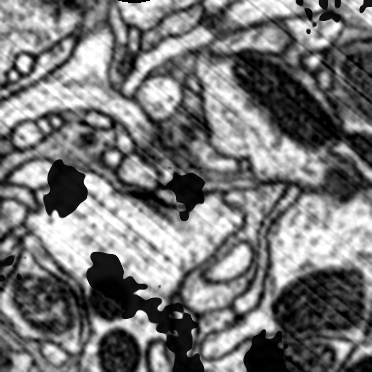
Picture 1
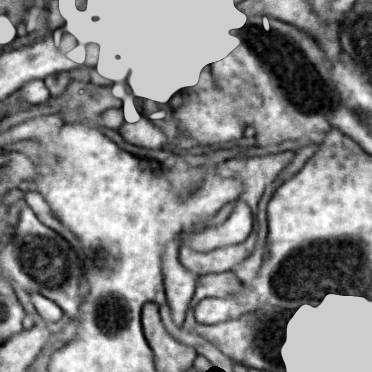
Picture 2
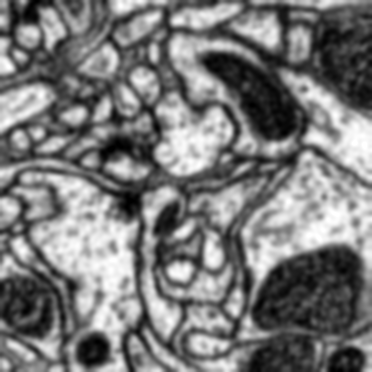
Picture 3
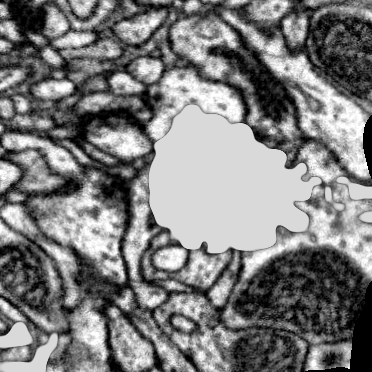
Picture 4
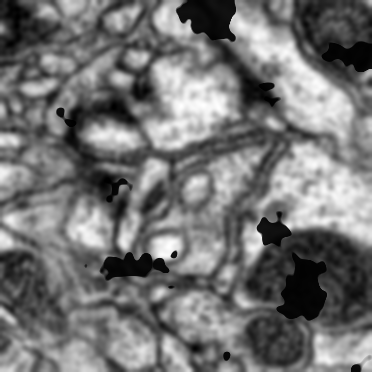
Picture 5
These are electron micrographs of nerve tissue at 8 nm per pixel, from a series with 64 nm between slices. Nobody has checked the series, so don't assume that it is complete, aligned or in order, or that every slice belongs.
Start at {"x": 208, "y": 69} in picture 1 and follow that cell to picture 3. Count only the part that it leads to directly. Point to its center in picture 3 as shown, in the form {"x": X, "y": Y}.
{"x": 218, "y": 68}

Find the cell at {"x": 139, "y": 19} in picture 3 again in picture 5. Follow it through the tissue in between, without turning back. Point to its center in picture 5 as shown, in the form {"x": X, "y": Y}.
{"x": 122, "y": 22}

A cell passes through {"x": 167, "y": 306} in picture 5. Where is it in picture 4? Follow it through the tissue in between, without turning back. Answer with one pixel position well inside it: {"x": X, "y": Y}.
{"x": 251, "y": 363}

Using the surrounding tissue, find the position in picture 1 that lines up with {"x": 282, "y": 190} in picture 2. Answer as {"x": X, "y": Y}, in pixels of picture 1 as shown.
{"x": 281, "y": 222}

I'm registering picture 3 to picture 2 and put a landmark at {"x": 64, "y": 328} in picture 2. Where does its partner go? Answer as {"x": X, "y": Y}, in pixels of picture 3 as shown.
{"x": 43, "y": 371}

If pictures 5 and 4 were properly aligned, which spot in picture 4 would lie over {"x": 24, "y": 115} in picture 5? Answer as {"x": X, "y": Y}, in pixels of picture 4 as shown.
{"x": 30, "y": 117}

